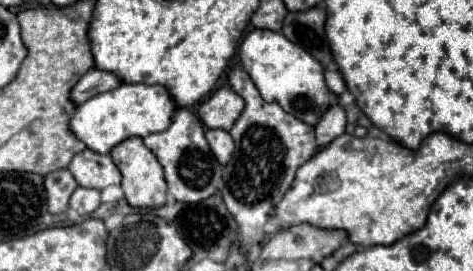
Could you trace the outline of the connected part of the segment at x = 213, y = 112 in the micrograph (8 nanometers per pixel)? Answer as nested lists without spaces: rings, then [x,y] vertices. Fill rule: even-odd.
[[[222,86],[200,104],[198,116],[208,128],[230,130],[242,110],[244,110],[244,98],[236,94],[230,86]]]

